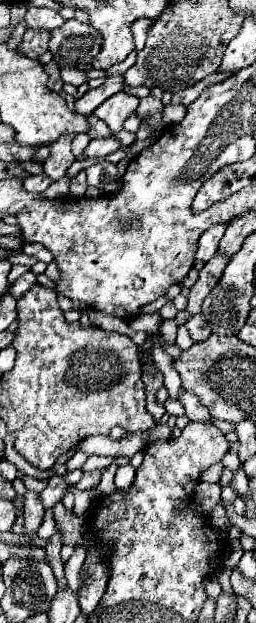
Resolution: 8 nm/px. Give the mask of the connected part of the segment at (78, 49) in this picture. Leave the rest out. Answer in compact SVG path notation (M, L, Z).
M67 20L61 28L51 30L49 52L59 66L77 68L87 66L99 54L103 36L79 20Z

